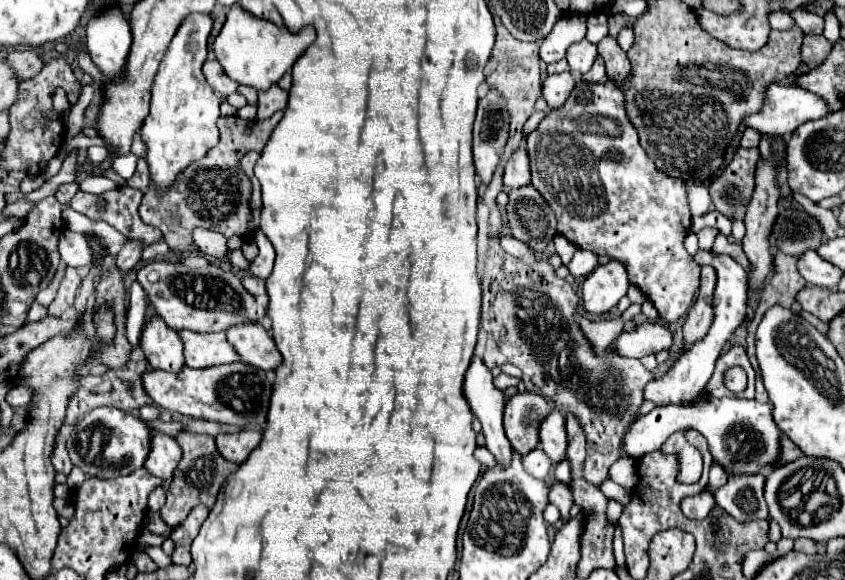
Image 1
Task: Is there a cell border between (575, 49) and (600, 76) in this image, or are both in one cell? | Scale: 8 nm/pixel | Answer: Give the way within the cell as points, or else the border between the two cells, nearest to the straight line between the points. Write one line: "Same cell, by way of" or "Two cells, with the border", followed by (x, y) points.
Two cells, with the border (580, 78), (581, 75), (586, 74), (586, 72), (590, 70), (590, 68), (594, 65), (596, 58), (599, 55)

